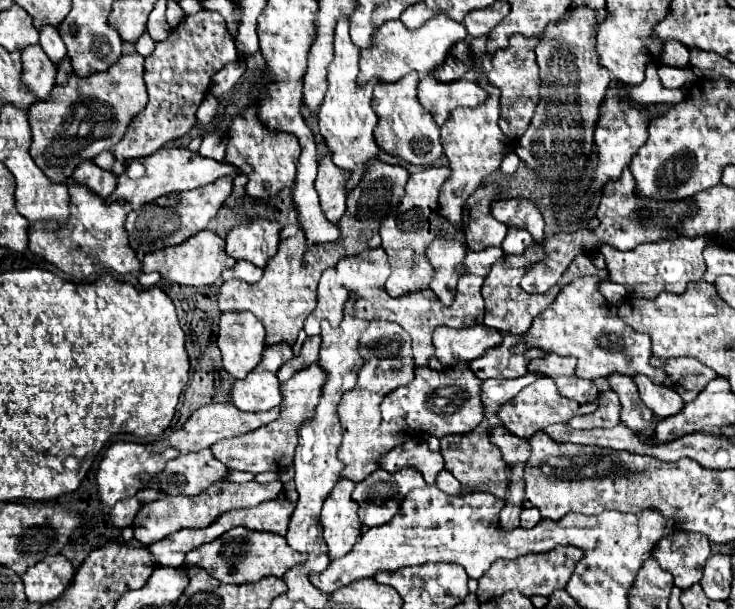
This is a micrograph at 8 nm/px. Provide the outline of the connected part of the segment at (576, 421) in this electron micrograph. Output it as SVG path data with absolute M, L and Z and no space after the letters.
M614 391L600 393L598 409L594 413L572 417L568 421L568 425L572 429L594 429L594 427L610 429L618 423L620 423L620 401L618 401L618 395Z

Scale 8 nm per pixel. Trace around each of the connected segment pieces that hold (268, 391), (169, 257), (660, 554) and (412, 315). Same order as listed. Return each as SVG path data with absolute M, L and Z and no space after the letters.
M276 343L276 345L268 345L264 349L264 355L262 355L262 361L260 365L248 373L246 379L242 381L236 381L234 387L232 387L232 403L242 409L242 411L268 411L276 405L280 405L282 401L282 395L280 395L280 381L276 377L278 369L288 361L292 359L292 347L288 343Z
M200 231L180 245L164 247L164 249L158 249L154 253L148 253L142 261L142 271L146 271L146 273L158 271L162 275L162 279L166 279L170 283L206 287L206 285L214 285L220 279L222 271L230 269L232 265L236 265L236 259L232 259L226 253L224 239L212 231Z
M676 531L674 535L660 539L654 557L660 567L674 575L676 587L688 589L702 579L704 563L710 557L710 541L700 533Z
M344 257L338 263L338 283L342 283L344 287L348 287L350 291L354 291L358 295L356 299L356 315L362 321L378 321L378 319L388 319L394 321L398 325L402 325L408 335L412 337L412 353L414 353L414 363L426 367L430 357L434 357L432 351L432 333L438 325L476 325L482 323L484 319L484 299L480 295L482 277L474 277L474 275L464 275L458 279L458 287L456 287L456 297L452 301L452 305L444 305L438 301L436 293L432 289L426 291L414 291L402 297L390 297L384 289L382 279L378 279L378 275L368 275L366 279L358 277L354 281L354 265L356 259L354 257Z

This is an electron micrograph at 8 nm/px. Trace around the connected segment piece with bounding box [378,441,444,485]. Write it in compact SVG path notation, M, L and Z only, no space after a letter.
M406 441L404 445L394 447L392 451L384 453L378 463L378 467L390 473L396 473L406 465L416 467L424 475L424 481L428 485L434 485L438 473L444 469L442 455L432 453L424 441Z

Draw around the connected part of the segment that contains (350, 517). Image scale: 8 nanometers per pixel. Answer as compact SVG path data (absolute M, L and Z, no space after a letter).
M340 479L328 499L324 501L320 523L324 527L324 541L328 545L330 559L344 557L360 537L360 519L356 501L350 497L356 483Z

